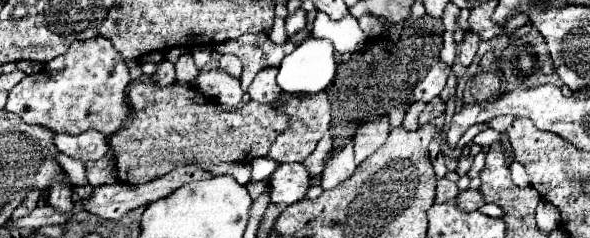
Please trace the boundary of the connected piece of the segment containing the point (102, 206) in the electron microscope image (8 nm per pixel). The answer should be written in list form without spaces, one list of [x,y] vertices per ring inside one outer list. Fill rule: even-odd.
[[[181,166],[177,170],[173,170],[171,174],[167,176],[161,176],[159,180],[153,180],[149,184],[141,184],[141,186],[131,186],[131,184],[123,184],[123,182],[113,182],[113,184],[107,184],[107,186],[97,186],[93,188],[93,194],[83,200],[81,208],[85,212],[91,212],[95,216],[101,216],[101,218],[107,218],[107,220],[121,220],[123,214],[127,214],[129,210],[135,210],[139,206],[147,206],[149,202],[155,202],[157,198],[167,198],[169,194],[173,194],[173,190],[193,182],[193,180],[201,180],[201,178],[207,178],[211,176],[211,172],[207,170],[201,170],[197,166]]]

